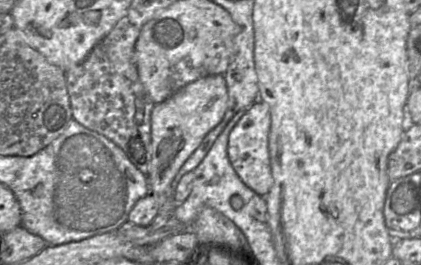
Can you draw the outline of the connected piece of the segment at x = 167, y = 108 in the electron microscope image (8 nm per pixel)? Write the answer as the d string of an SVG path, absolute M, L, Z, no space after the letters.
M223 75L199 78L176 91L171 97L154 105L151 112L152 157L148 173L150 193L158 202L158 213L173 213L180 205L174 201L171 183L206 134L222 120L228 103Z

